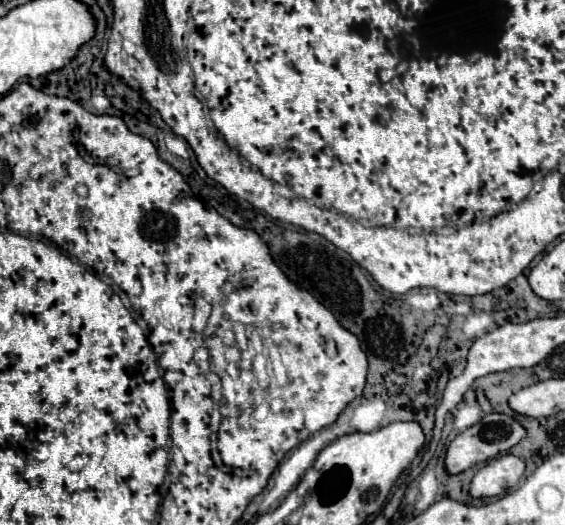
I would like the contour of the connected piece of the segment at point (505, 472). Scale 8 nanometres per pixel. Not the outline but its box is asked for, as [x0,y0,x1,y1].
[470,455,524,499]

